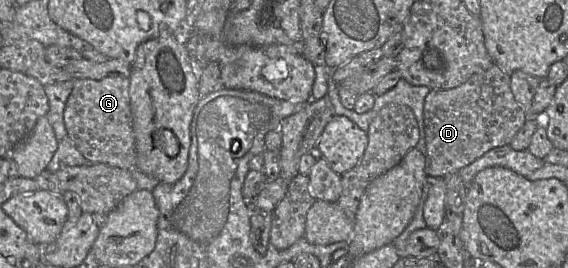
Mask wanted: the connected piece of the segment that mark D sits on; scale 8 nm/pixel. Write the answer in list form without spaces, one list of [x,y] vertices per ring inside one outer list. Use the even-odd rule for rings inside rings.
[[[495,64],[483,73],[472,75],[458,87],[430,90],[424,101],[427,175],[443,178],[446,174],[459,173],[462,168],[473,163],[489,150],[510,145],[528,118],[523,108],[514,99],[510,88],[510,76]]]

